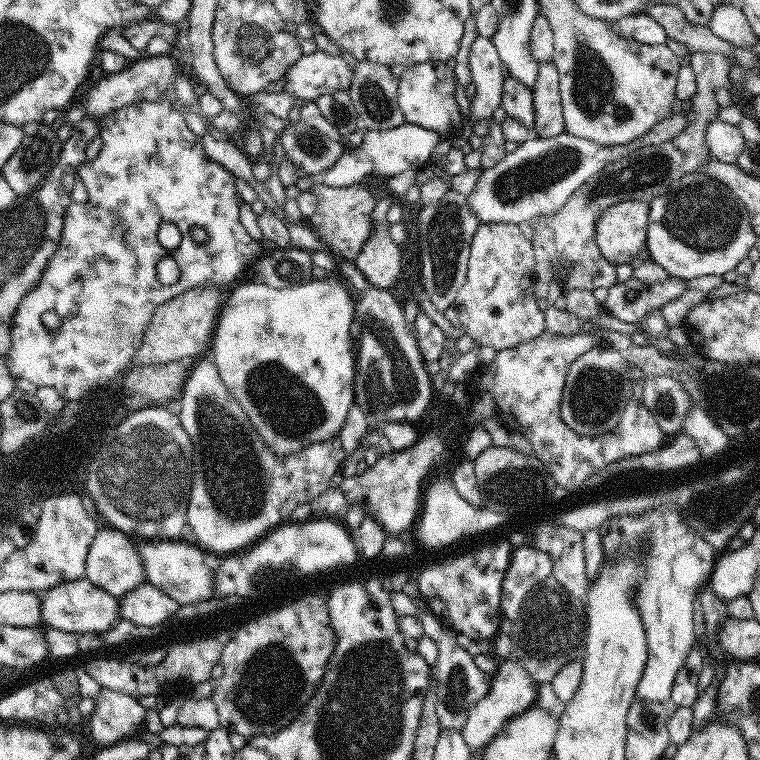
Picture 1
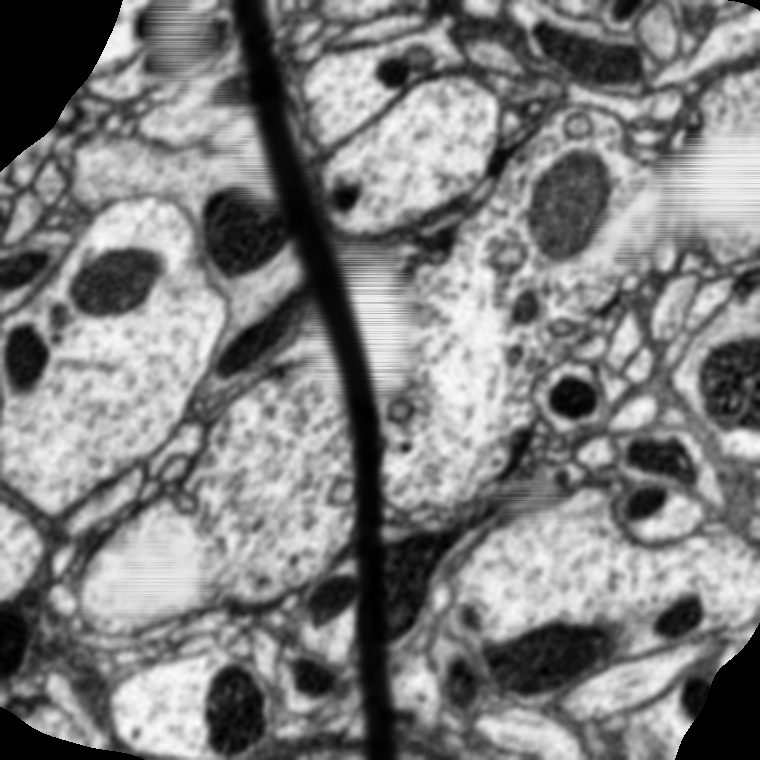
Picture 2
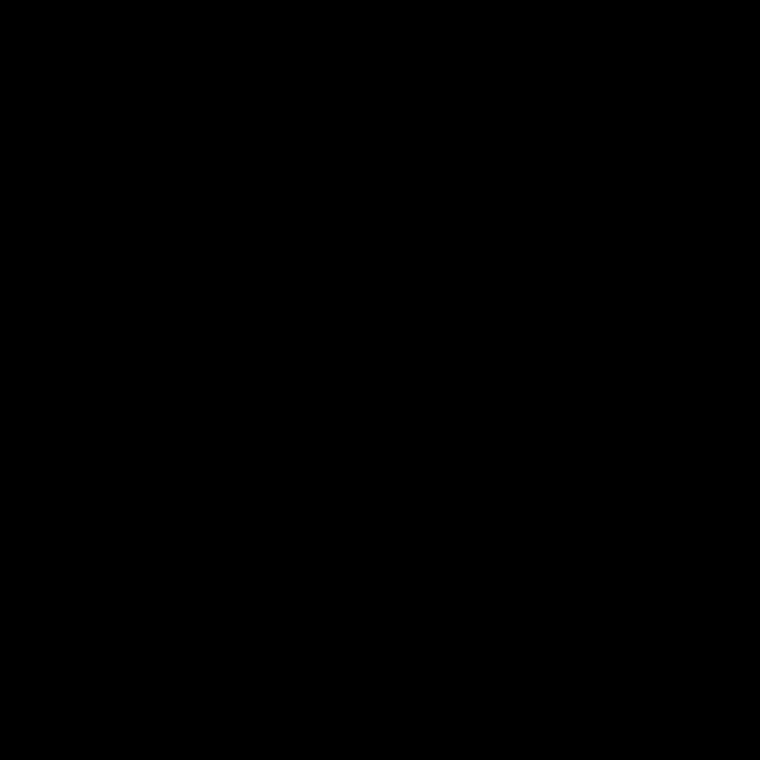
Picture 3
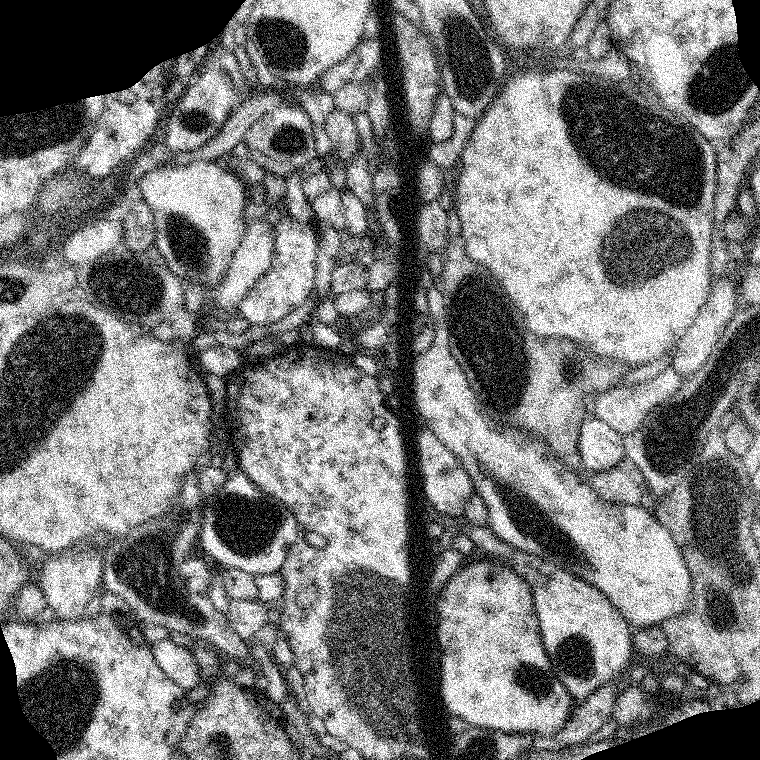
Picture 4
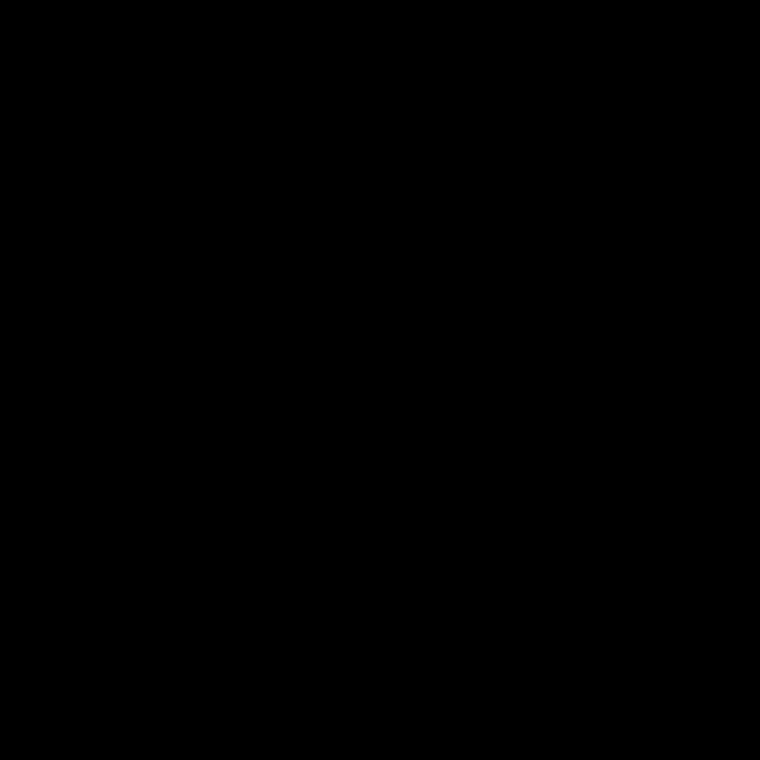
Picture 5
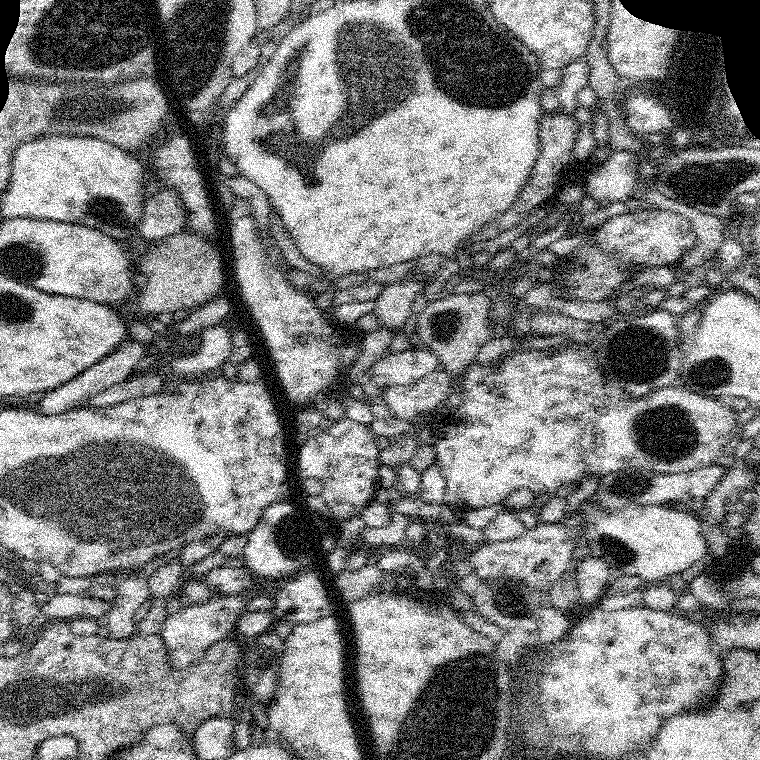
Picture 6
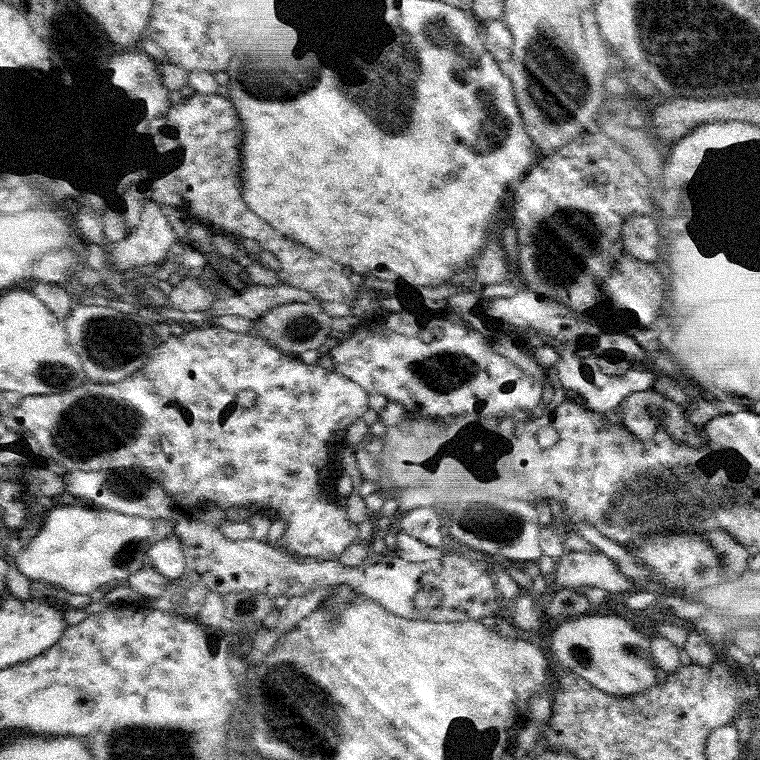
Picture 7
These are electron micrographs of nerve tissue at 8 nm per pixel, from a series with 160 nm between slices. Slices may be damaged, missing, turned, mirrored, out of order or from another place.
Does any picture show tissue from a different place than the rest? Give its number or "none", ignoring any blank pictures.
1

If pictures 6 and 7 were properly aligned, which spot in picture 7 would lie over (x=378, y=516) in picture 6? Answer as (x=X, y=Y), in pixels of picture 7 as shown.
(x=362, y=510)

